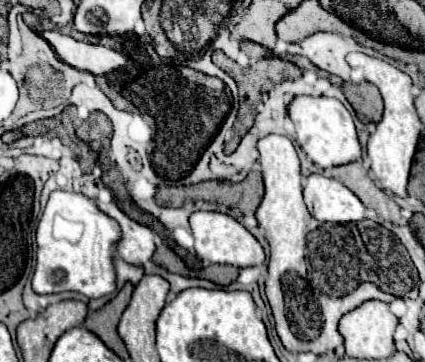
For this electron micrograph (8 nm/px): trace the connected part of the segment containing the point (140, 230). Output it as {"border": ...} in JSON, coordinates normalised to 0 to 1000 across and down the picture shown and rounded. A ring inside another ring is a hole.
{"border":[[[228,555],[233,577],[266,599],[285,622],[285,666],[275,671],[275,710],[289,715],[304,732],[318,738],[351,738],[360,732],[360,699],[365,699],[365,666],[360,666],[360,638],[341,622],[318,616],[304,605],[271,561],[238,561]]]}

